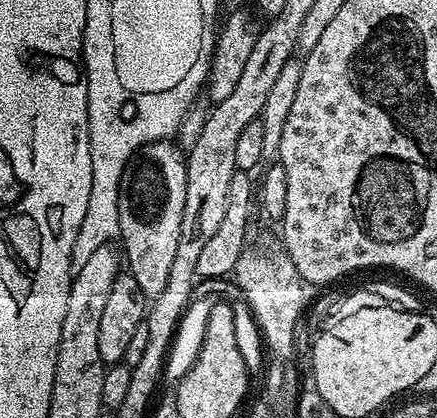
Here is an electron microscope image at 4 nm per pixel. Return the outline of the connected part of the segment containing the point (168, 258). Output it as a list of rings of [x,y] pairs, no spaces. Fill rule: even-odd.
[[[175,140],[155,141],[140,148],[129,161],[120,185],[118,223],[119,240],[124,241],[122,257],[127,272],[142,287],[142,295],[149,299],[162,295],[170,266],[174,264],[178,235],[182,232],[182,207],[186,207],[187,166],[185,150]]]

